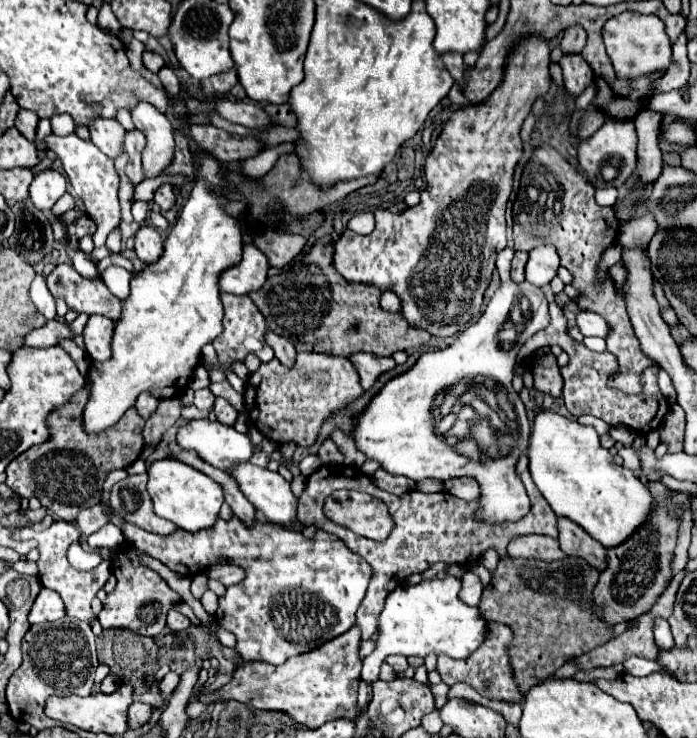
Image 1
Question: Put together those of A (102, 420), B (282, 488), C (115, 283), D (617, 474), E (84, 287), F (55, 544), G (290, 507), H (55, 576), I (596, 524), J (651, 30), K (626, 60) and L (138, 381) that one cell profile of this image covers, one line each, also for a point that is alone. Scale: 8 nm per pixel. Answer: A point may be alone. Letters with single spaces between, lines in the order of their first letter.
A L
B G
C
D I
E
F H
J K

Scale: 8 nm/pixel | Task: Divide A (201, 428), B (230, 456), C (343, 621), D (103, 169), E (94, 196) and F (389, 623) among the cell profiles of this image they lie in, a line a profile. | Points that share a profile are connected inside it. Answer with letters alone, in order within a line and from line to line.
A B
C
D E
F

